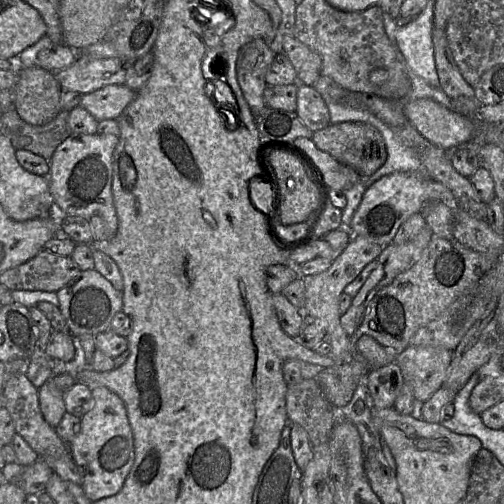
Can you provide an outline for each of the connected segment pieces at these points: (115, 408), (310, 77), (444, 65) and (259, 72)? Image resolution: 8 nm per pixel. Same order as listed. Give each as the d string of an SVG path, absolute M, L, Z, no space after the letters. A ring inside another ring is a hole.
M105 386L91 389L91 409L80 418L80 431L68 444L82 478L86 497L97 501L122 488L135 460L132 429L124 402Z
M283 36L282 52L291 61L296 71L298 82L313 86L321 75L322 60L320 55L294 36Z
M434 28L433 45L439 87L450 99L473 98L474 88L465 81L452 57L446 29Z
M262 38L246 43L238 53L237 81L255 119L261 116L265 108L266 74L274 53L276 52L269 49Z

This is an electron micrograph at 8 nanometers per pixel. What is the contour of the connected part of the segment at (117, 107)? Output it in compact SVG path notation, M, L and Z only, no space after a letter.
M107 85L82 95L80 106L86 109L97 121L117 120L136 95L137 92L125 85Z

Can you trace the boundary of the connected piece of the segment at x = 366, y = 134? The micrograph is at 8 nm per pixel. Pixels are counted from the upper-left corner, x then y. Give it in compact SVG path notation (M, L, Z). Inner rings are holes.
M362 122L330 124L313 133L311 138L318 149L331 154L340 163L353 168L362 178L368 178L387 160L387 149L383 137L373 126Z

